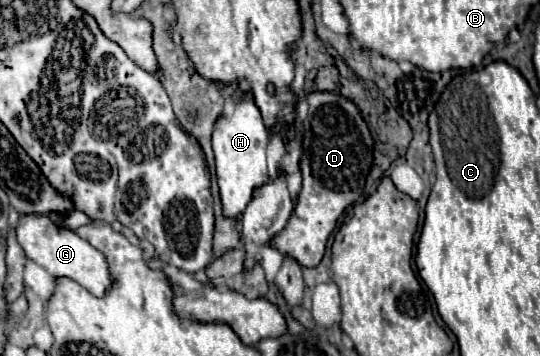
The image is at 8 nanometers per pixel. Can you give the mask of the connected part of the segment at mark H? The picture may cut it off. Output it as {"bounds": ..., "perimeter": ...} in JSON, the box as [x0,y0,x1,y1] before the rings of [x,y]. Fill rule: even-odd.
{"bounds":[212,91,268,217],"perimeter":[[[244,91],[234,99],[234,113],[232,115],[220,115],[214,123],[212,131],[212,149],[216,155],[216,173],[218,173],[218,185],[222,195],[222,207],[226,217],[238,217],[248,201],[252,199],[254,187],[260,187],[268,181],[268,169],[266,169],[266,145],[268,145],[268,131],[262,121],[262,113],[256,107],[252,93]]]}

